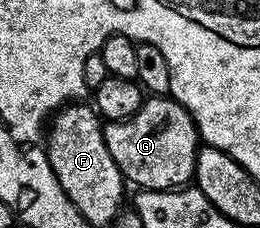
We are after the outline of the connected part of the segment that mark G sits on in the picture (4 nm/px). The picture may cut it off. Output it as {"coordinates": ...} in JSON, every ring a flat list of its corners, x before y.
{"coordinates":[[156,95,143,98,140,109,135,115,127,119,111,119,103,122,102,132,104,145,108,145,108,153,112,153,112,161,116,161,127,184,135,183,135,188,143,191,169,191,181,189,193,180,200,146,198,126,195,125,194,118,173,97]]}

